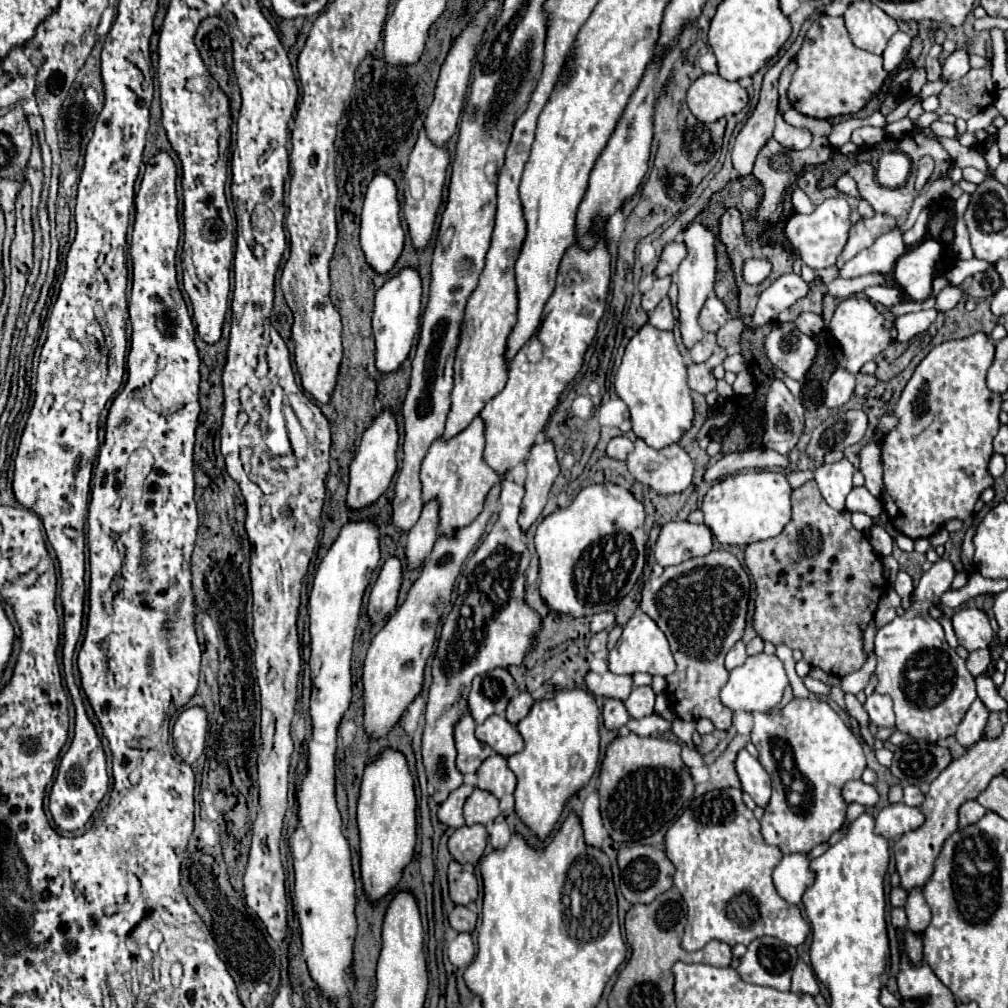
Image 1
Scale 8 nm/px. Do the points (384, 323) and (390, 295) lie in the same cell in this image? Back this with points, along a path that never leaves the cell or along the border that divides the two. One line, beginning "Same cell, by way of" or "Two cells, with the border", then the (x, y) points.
Same cell, by way of (392, 314)

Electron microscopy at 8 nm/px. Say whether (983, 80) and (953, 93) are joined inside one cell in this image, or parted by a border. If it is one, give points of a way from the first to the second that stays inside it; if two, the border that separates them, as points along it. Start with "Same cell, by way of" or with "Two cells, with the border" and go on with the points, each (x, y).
Same cell, by way of (968, 88)

